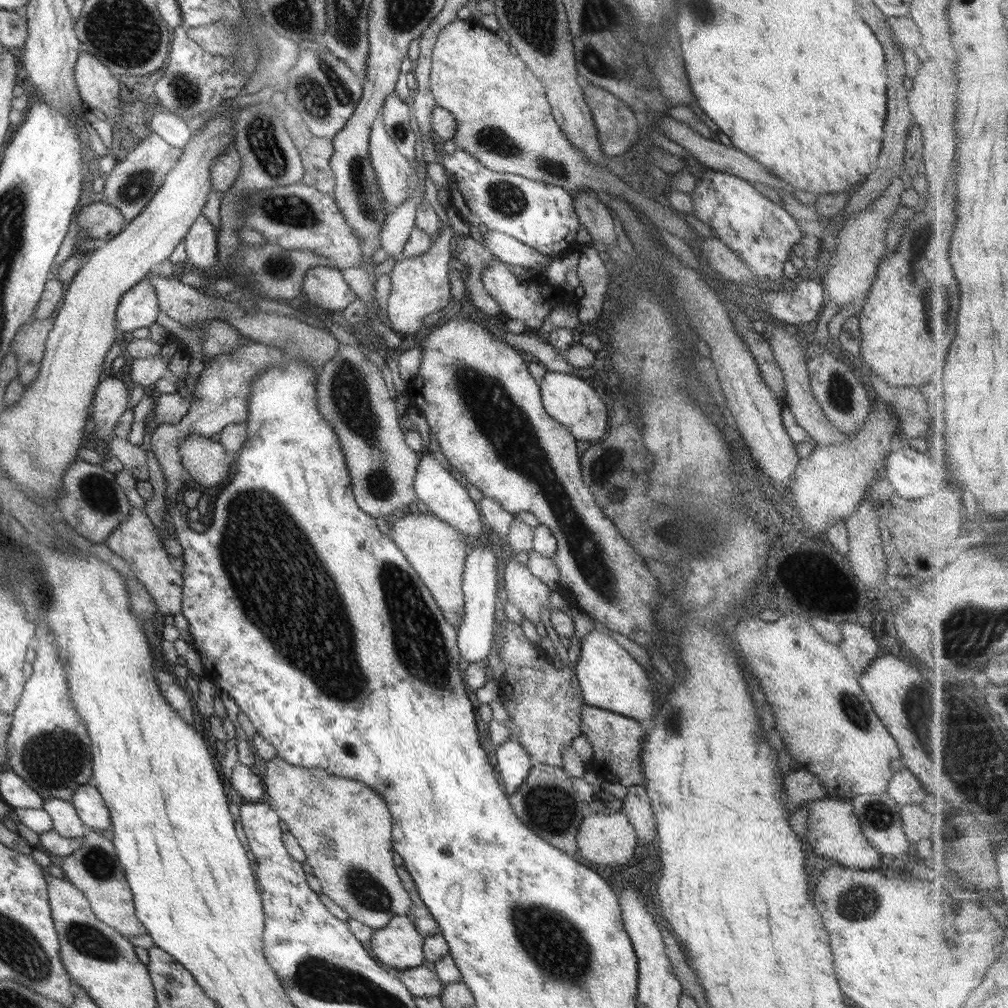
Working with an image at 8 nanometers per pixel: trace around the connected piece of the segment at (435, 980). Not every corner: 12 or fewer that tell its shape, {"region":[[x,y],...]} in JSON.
{"region":[[423,964],[400,974],[415,997],[440,996],[441,973]]}

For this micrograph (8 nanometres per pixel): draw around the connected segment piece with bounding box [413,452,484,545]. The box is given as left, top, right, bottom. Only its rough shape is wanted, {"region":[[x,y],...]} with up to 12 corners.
{"region":[[431,452],[413,487],[430,512],[483,542],[479,506]]}

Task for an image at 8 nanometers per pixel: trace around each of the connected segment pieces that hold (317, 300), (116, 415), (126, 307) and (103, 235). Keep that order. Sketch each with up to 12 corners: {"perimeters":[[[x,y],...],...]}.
{"perimeters":[[[309,268],[301,290],[325,310],[358,300],[339,269]],[[101,379],[92,404],[98,440],[114,438],[114,426],[129,409],[126,384]],[[152,273],[121,298],[120,333],[150,327],[160,309]],[[102,200],[82,206],[76,224],[100,243],[126,226]]]}

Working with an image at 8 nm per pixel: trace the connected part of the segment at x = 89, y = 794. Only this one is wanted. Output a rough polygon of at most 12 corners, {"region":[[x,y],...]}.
{"region":[[94,783],[78,787],[73,805],[87,830],[112,826]]}

